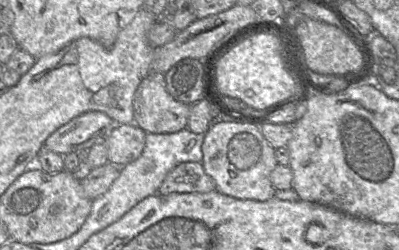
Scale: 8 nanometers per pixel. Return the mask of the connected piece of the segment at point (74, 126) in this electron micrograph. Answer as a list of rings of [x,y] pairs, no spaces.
[[[100,111],[83,113],[54,131],[44,142],[43,148],[60,155],[91,148],[106,138],[114,126],[113,120]]]

